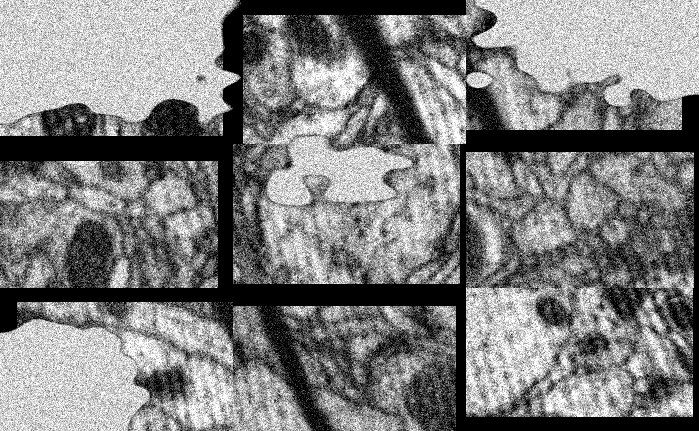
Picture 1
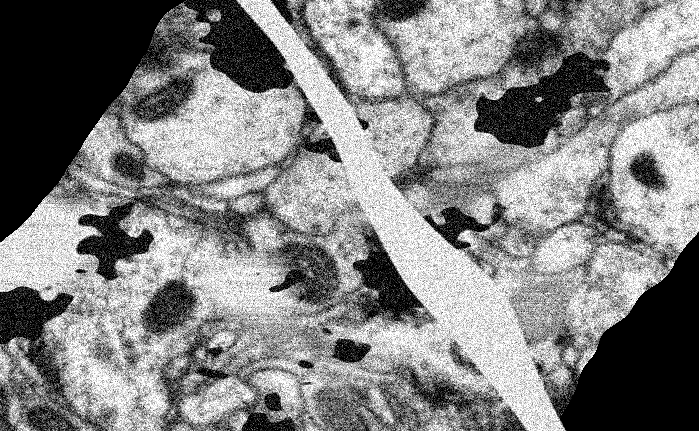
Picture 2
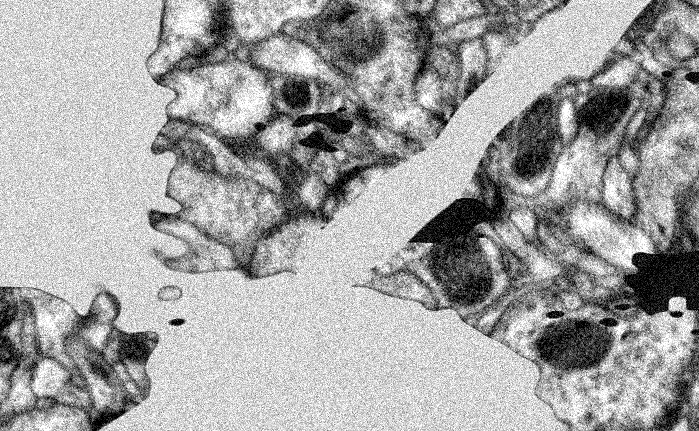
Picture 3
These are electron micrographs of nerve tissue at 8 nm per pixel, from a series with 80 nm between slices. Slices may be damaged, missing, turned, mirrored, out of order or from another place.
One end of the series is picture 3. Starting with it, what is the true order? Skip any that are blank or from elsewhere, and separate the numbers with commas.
3, 2, 1

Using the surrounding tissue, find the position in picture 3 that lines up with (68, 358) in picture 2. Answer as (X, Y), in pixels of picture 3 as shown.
(665, 381)

